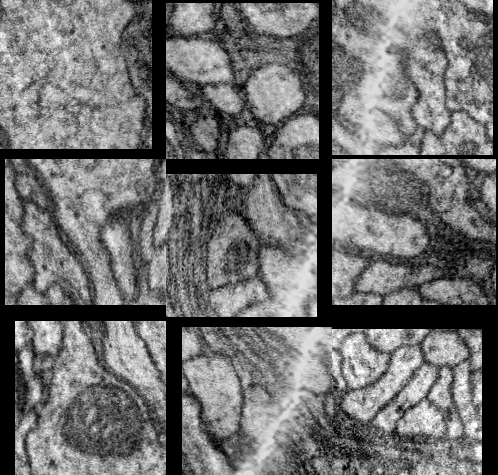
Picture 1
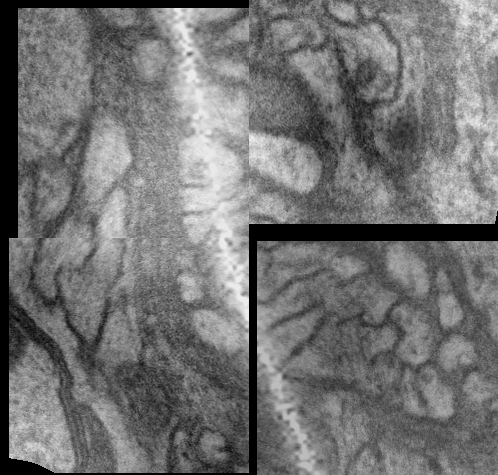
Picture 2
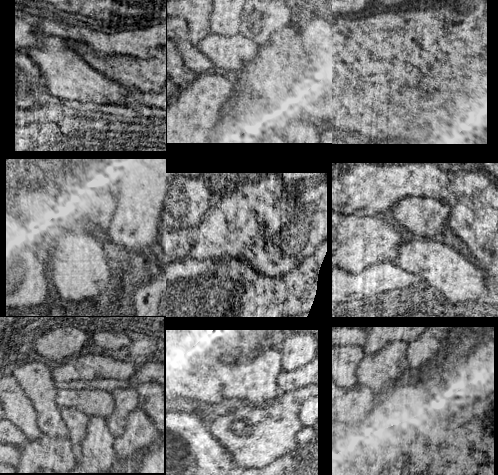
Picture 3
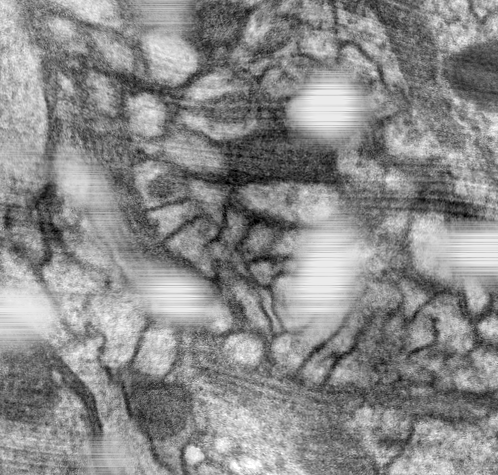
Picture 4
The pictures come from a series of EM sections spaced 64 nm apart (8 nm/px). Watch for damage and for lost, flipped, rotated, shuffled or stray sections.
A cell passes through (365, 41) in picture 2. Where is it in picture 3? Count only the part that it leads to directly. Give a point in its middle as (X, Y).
(262, 435)

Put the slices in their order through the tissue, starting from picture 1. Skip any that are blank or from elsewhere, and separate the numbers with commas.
1, 4, 2, 3

